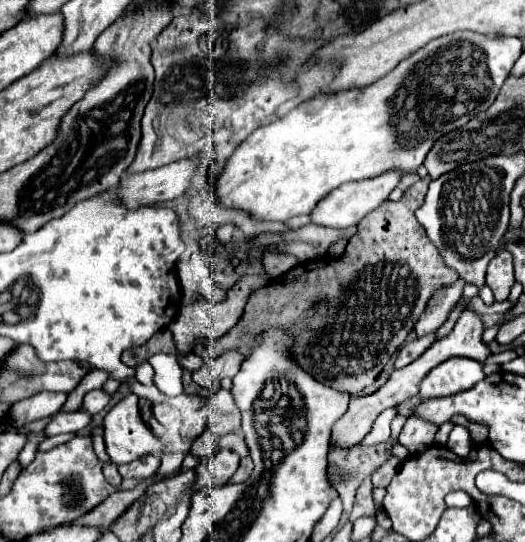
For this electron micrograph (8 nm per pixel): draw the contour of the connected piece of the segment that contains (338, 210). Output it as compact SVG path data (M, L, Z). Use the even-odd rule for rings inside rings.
M398 167L394 169L388 169L386 173L370 179L370 181L356 181L356 183L346 183L346 185L340 185L338 189L334 189L328 197L324 197L316 207L314 211L310 213L312 221L318 223L318 225L324 225L324 227L334 227L334 229L348 229L352 225L358 225L362 221L362 217L366 217L370 211L374 211L382 201L388 199L388 195L396 189L396 185L400 183L400 179L404 177L406 173Z

